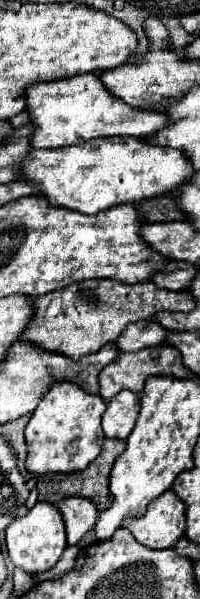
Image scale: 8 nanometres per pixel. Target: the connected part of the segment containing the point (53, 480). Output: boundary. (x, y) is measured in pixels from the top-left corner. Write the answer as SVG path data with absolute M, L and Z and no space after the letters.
M104 439L104 445L102 445L102 453L84 469L84 471L78 471L78 473L44 473L44 475L38 475L36 481L38 481L38 499L40 501L52 501L52 503L58 503L66 497L72 497L72 495L78 495L78 497L86 497L90 499L98 511L106 509L110 505L110 491L108 491L108 475L110 475L110 469L116 461L116 457L126 449L126 441L120 441L120 439Z

